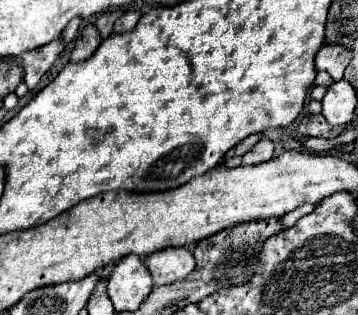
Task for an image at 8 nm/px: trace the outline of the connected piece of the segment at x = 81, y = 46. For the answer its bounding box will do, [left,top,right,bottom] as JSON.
[70,22,102,62]

